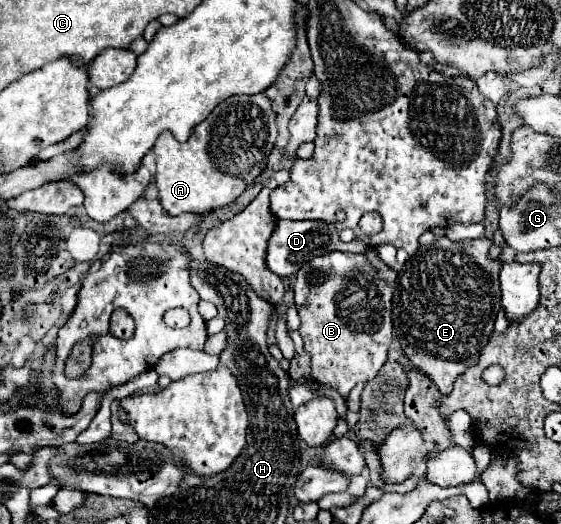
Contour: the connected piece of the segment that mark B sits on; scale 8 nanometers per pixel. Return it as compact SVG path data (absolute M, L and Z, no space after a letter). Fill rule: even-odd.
M341 251L315 257L297 271L293 293L301 317L299 333L305 351L311 355L313 377L337 389L343 397L347 397L357 383L373 381L387 361L391 345L393 291L377 277L367 257Z

